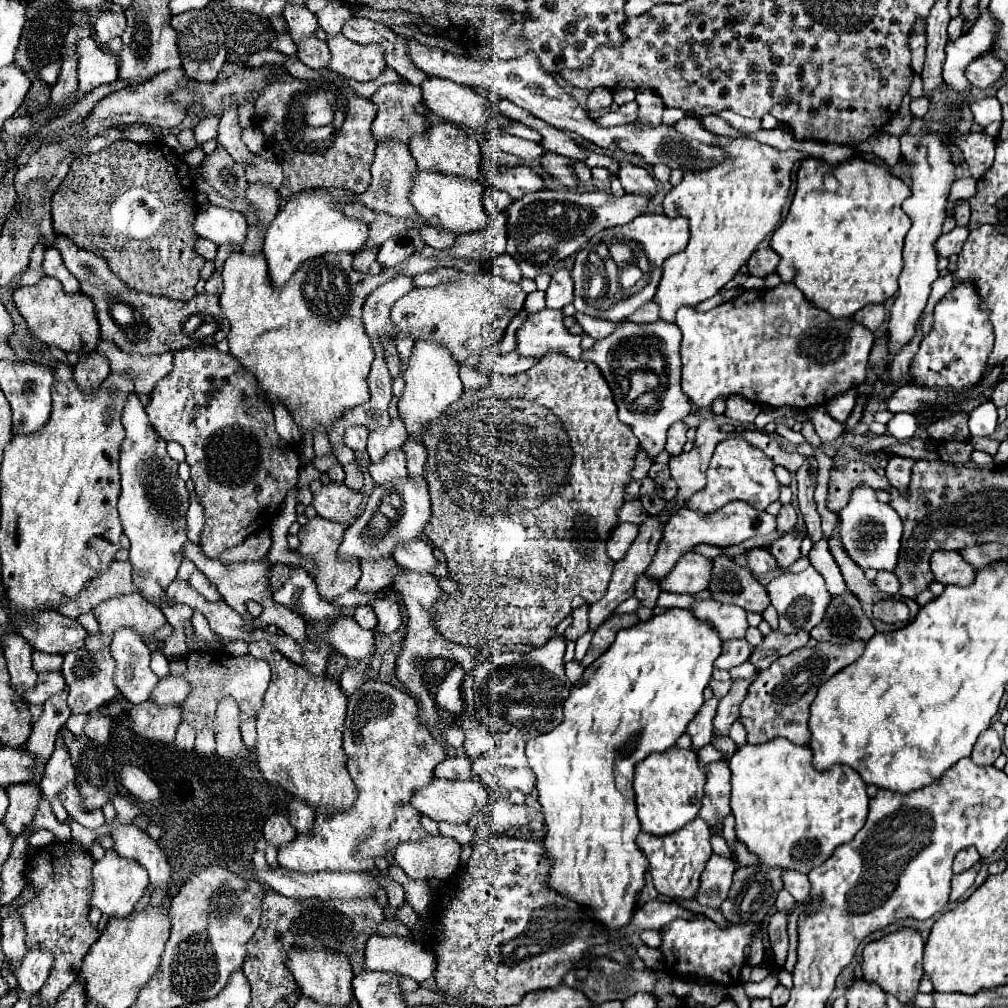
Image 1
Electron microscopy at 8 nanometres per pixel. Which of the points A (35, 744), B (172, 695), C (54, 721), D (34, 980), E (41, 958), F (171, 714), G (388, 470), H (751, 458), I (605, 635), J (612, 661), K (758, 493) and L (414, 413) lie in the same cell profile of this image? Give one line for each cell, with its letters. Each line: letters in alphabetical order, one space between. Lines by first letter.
A C
B
D E
F
G
H K
I
J
L

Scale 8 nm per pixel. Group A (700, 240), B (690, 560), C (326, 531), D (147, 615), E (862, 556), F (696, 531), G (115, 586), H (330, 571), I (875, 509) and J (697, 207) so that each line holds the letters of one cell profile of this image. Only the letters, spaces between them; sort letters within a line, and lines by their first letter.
A J
B
C H
D
E I
F
G

